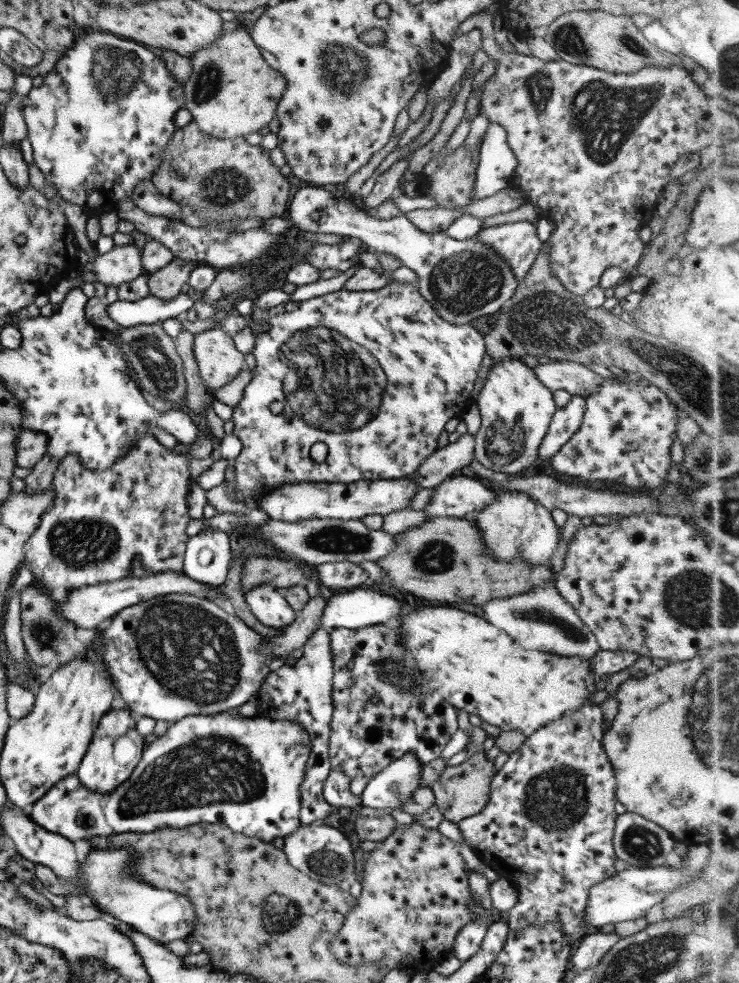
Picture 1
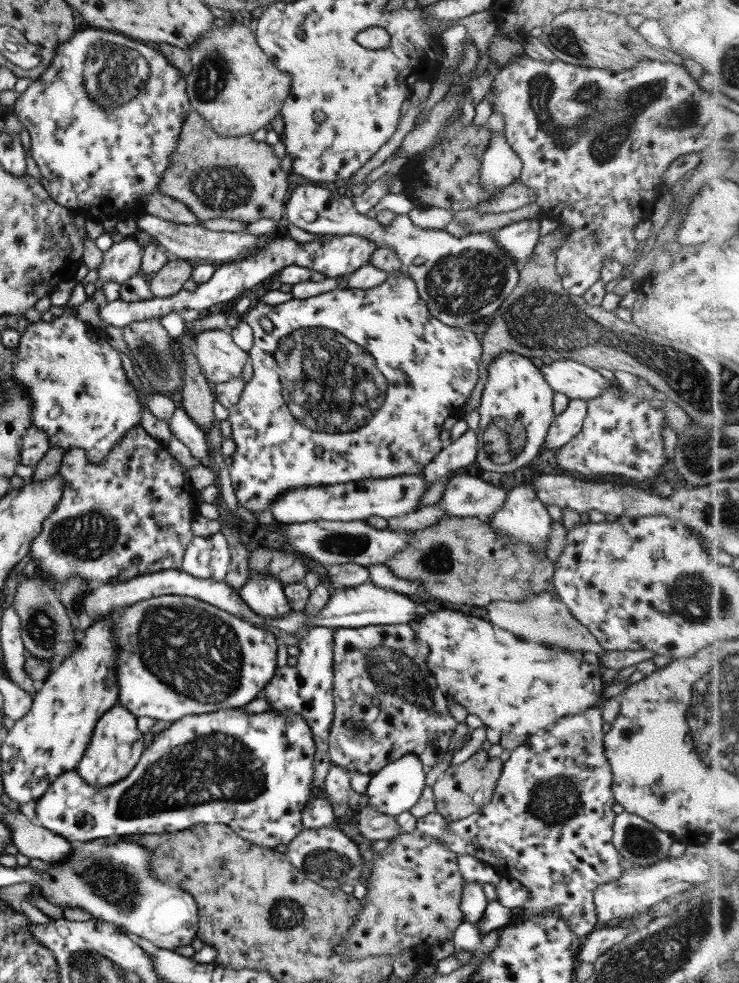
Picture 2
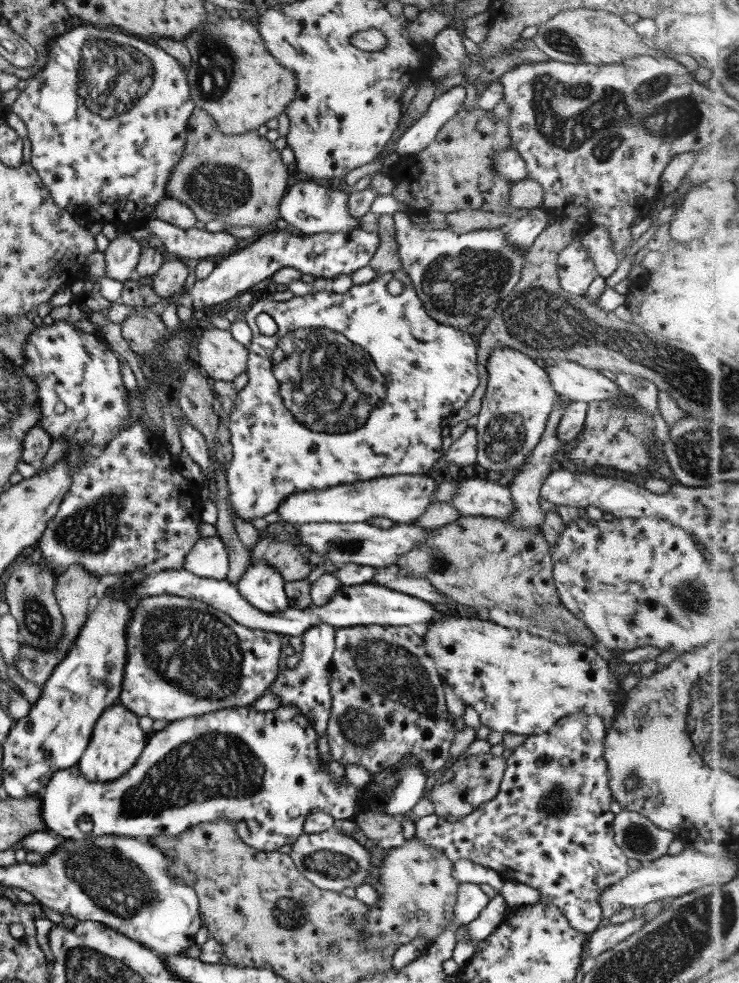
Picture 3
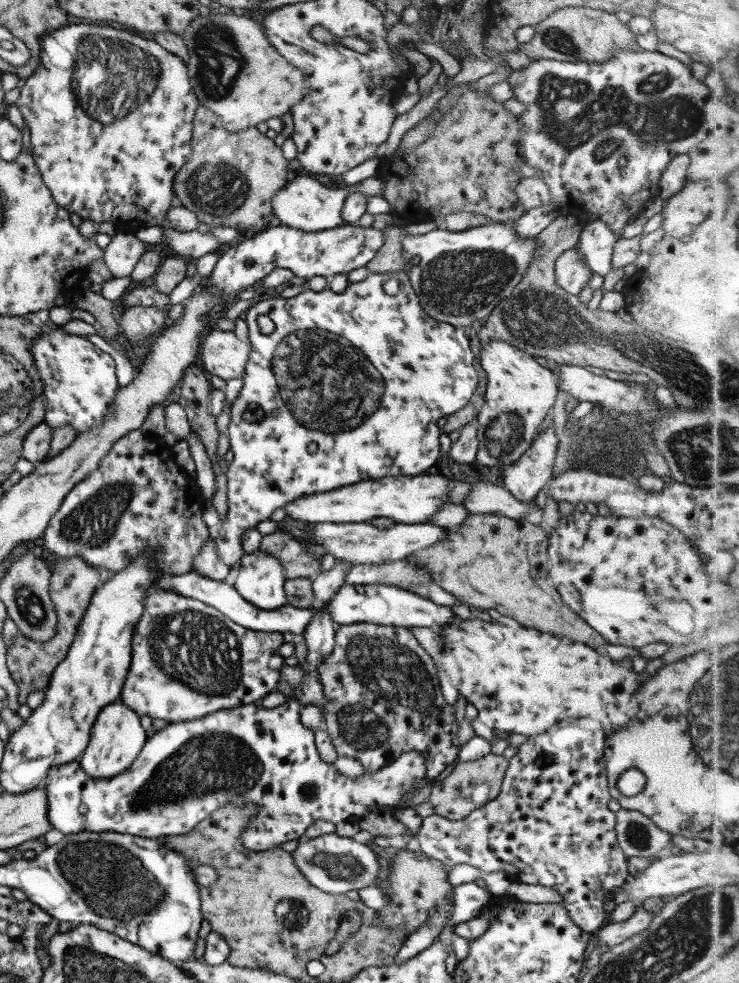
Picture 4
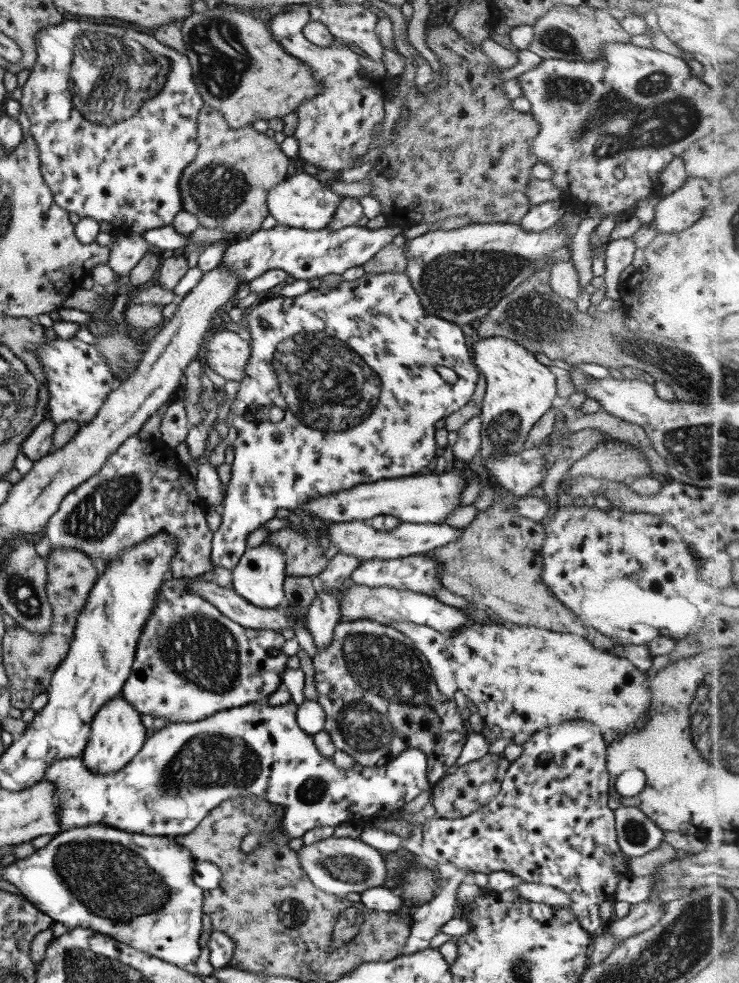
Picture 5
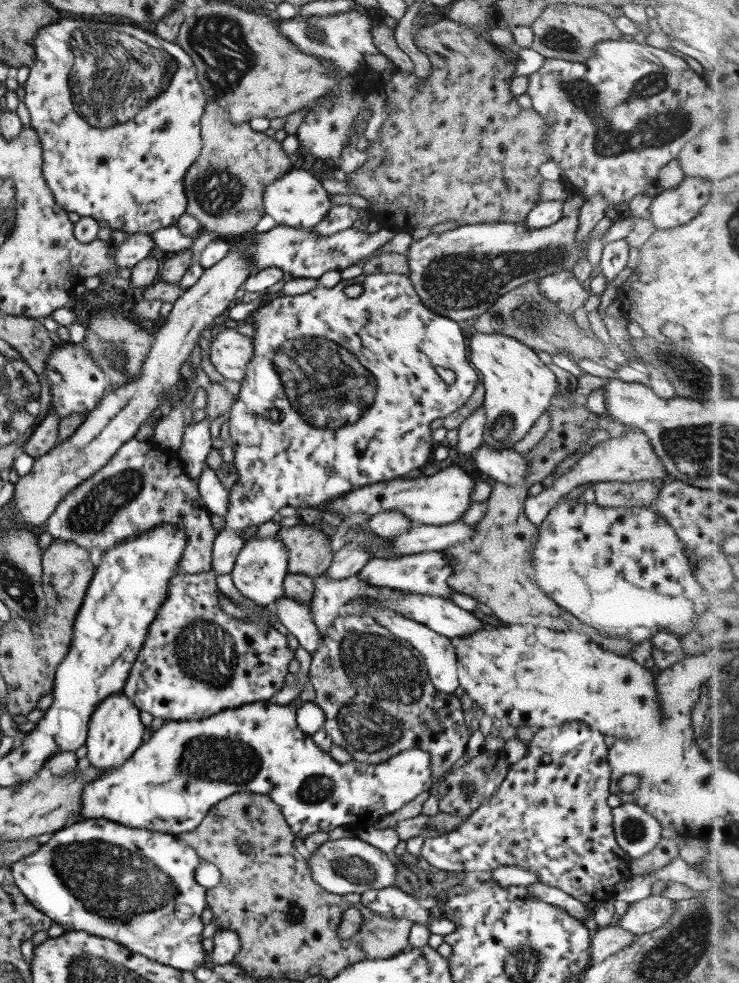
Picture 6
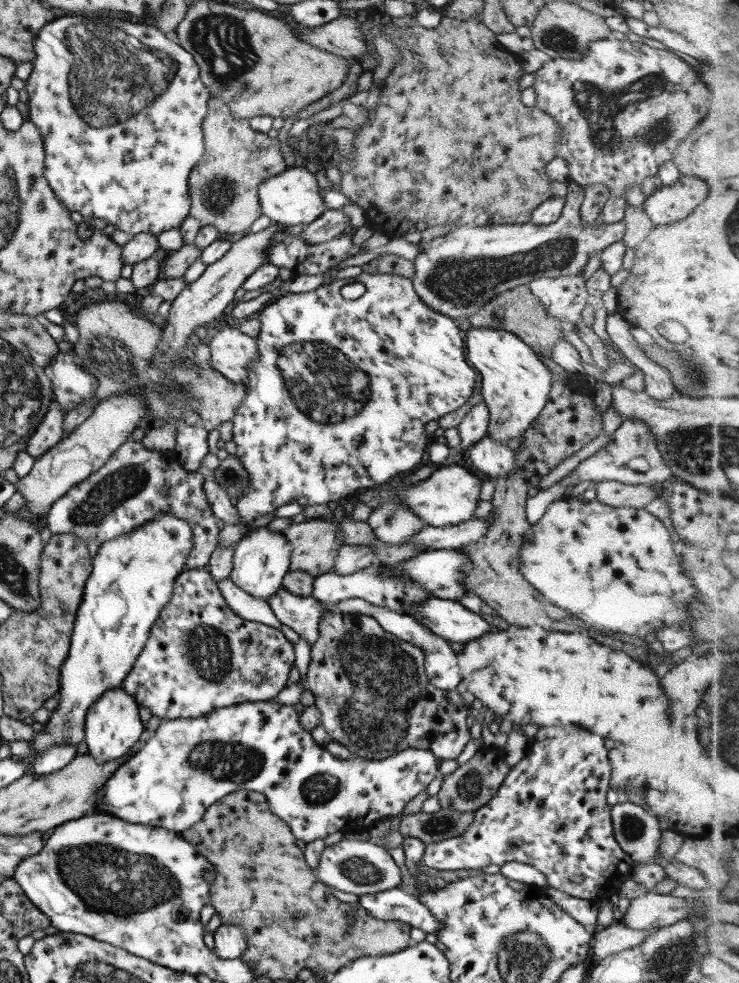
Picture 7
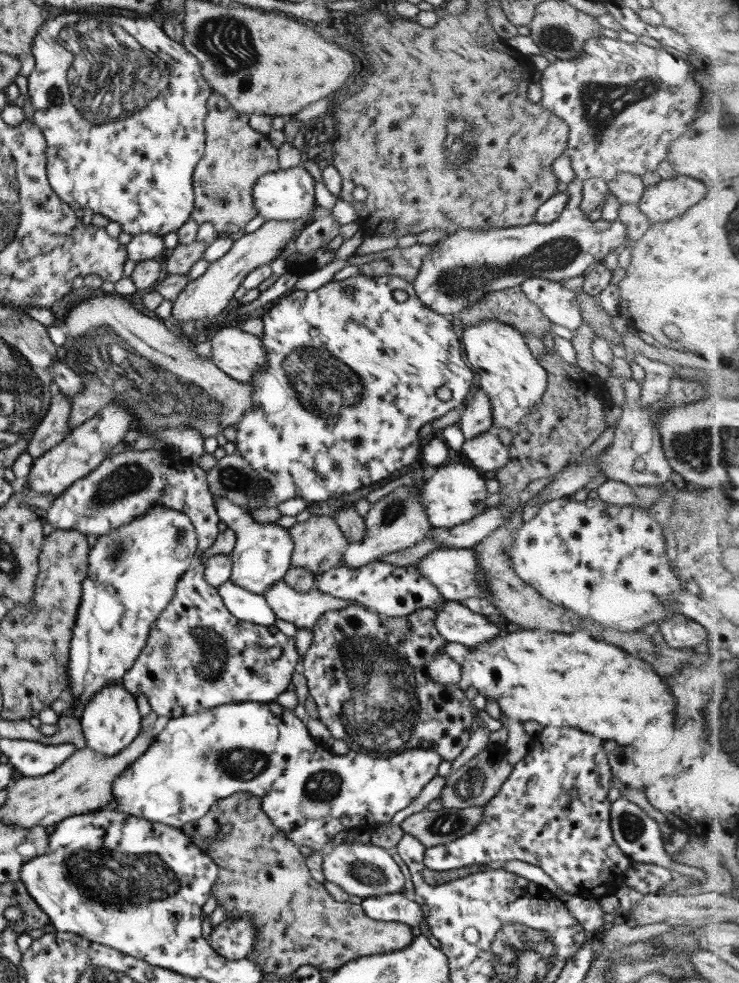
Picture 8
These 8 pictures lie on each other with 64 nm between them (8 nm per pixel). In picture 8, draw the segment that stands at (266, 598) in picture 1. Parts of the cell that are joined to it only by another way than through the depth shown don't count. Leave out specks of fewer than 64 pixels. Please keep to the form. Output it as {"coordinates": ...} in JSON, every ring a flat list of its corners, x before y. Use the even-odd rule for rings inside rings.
{"coordinates":[[213,498,215,512,225,527,234,531,236,540,229,553,232,566,229,579,235,586,243,588,246,592,263,595,267,588,275,580,279,580,292,566,290,556,293,550,293,543,288,536,287,529,277,526,275,523,259,524,255,522,246,510,234,506,225,498]]}

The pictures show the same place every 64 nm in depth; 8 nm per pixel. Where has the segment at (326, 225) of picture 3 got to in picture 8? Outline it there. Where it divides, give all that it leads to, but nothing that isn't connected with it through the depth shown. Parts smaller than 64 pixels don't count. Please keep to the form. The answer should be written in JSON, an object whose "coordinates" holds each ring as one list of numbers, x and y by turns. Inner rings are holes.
{"coordinates":[[300,165,287,169,278,168,275,172,260,176,254,186,251,186,253,207,257,215,265,221,309,218,314,216,315,210,319,207,315,204,313,197,313,184,313,178]]}

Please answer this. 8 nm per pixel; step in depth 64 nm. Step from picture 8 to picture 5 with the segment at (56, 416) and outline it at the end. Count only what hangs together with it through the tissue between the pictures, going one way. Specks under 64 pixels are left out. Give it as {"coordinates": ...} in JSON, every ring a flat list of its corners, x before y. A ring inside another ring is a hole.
{"coordinates":[[49,418,38,419,29,436,23,440,20,452,25,459,35,463,53,450,55,424]]}

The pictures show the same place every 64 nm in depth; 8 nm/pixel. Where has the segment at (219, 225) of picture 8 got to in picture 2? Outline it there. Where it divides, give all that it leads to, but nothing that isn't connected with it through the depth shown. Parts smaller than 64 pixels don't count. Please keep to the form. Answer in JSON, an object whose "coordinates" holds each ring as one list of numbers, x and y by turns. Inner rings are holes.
{"coordinates":[[189,112,180,128,179,140,171,153,169,165,157,185,162,195,185,204,195,215,197,223,202,220,211,220,211,218,228,218,246,222,246,224,262,218,274,221,282,218,289,184,287,173,281,170,279,158,275,157,271,146,263,141,254,141,251,135,223,137,214,134,214,131,210,130,195,112]]}

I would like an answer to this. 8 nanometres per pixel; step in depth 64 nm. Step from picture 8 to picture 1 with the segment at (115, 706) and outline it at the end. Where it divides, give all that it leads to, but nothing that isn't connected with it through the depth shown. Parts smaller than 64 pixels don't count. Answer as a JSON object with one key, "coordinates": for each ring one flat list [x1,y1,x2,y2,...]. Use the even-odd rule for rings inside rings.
{"coordinates":[[110,709,97,722,91,743,79,761,74,776,79,778,79,782,87,790,99,792,99,794,109,794,111,790,115,790,115,786,119,786,121,782,125,782,129,778,139,762,146,742,147,739,140,736,135,730,135,721,129,710]]}

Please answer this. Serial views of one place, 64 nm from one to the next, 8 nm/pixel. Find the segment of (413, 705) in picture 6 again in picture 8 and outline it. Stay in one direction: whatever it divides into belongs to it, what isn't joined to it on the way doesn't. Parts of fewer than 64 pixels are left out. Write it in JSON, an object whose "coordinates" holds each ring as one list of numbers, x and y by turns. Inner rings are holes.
{"coordinates":[[357,604,357,606,349,606,344,610,327,611,319,615,315,626,311,628,312,640,303,654,303,658,299,662,299,670,302,672,306,680,308,688,308,694,311,696,311,700,315,702,316,711,315,717,327,728,329,735,337,740,342,740,347,745,349,750,359,754,367,754,371,758,386,759,409,749,421,749,432,750,437,753,441,760,452,762,459,756,459,753,465,749,465,745,468,744,468,739,471,734,471,725,477,721,475,716,475,708,473,704,465,698,463,690,461,690,457,684,453,686,441,686,441,684,435,684,429,674,427,674,427,663,433,659,433,653,437,649,443,649,445,646,445,640,439,636,435,626,433,626,433,610,431,609,418,609,408,614,407,621,409,621,409,627,411,630,407,634,401,634,401,632,393,632,387,624,381,622,381,618,377,613,372,610]]}

